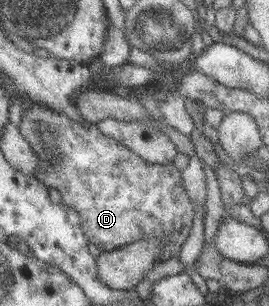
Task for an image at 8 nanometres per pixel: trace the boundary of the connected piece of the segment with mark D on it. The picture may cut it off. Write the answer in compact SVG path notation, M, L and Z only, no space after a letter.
M36 102L35 105L28 105L26 109L22 110L22 123L18 123L18 132L22 131L22 138L28 141L30 145L30 150L34 152L34 156L38 156L38 169L34 171L34 177L38 182L41 182L46 186L46 188L55 189L60 194L61 204L66 206L66 208L70 208L74 210L75 213L78 214L80 229L84 234L84 237L87 239L89 243L94 244L98 249L102 251L110 251L116 249L118 247L122 247L124 245L128 245L129 243L134 243L136 241L140 241L141 239L151 239L151 237L161 237L163 241L163 246L161 247L162 257L158 259L157 263L162 263L170 258L178 258L178 254L180 254L181 245L186 241L188 237L190 228L193 224L194 210L192 204L190 204L190 200L188 200L188 196L186 196L186 191L182 186L182 175L181 171L176 168L171 168L170 166L160 166L152 163L147 163L142 160L140 157L137 157L132 151L126 149L118 143L118 141L114 141L114 139L109 139L104 135L100 134L100 131L95 127L94 124L87 122L86 120L72 120L68 119L66 115L60 115L60 112L56 110L50 109Z

